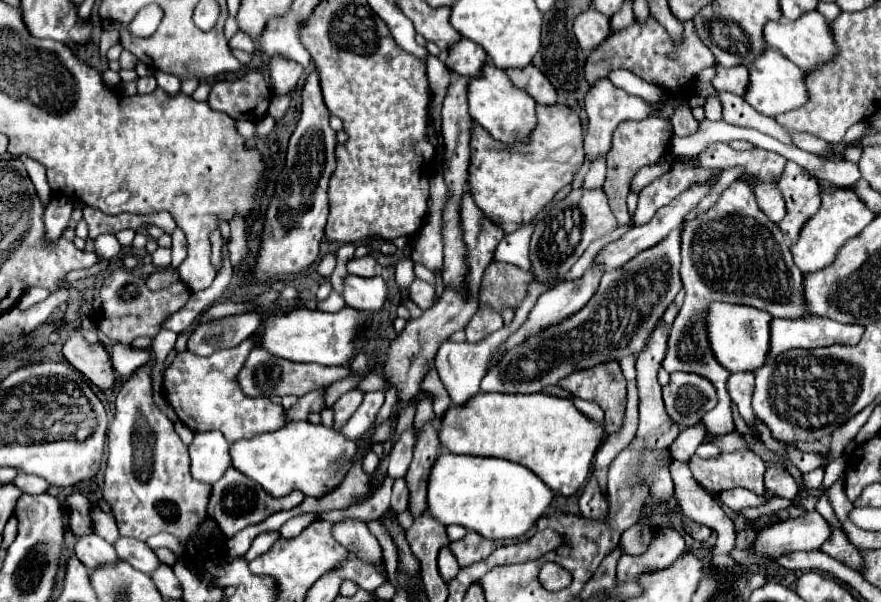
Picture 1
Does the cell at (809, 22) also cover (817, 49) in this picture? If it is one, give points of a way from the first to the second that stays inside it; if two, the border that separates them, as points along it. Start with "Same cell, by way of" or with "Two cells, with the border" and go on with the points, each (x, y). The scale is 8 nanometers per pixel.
Same cell, by way of (816, 36)

